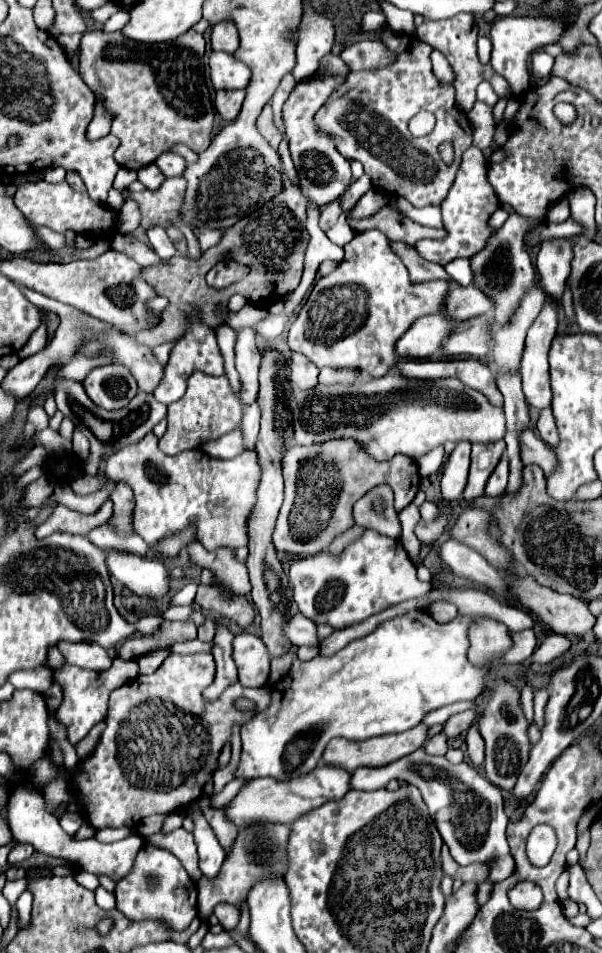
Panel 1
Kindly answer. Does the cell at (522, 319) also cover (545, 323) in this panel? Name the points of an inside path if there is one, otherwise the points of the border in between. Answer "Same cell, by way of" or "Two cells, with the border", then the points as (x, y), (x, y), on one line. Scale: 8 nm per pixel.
Two cells, with the border (519, 370), (527, 330), (540, 314), (547, 296)

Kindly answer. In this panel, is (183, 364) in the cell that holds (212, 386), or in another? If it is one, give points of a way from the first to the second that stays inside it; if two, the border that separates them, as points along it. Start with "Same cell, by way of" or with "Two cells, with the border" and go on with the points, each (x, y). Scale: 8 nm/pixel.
Two cells, with the border (167, 406), (179, 401), (184, 396), (188, 379), (192, 376), (192, 373), (202, 372), (214, 377), (225, 376)

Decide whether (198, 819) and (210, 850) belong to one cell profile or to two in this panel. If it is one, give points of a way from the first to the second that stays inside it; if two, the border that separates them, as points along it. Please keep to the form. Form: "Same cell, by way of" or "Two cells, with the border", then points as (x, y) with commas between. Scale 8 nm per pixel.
Same cell, by way of (202, 835)

